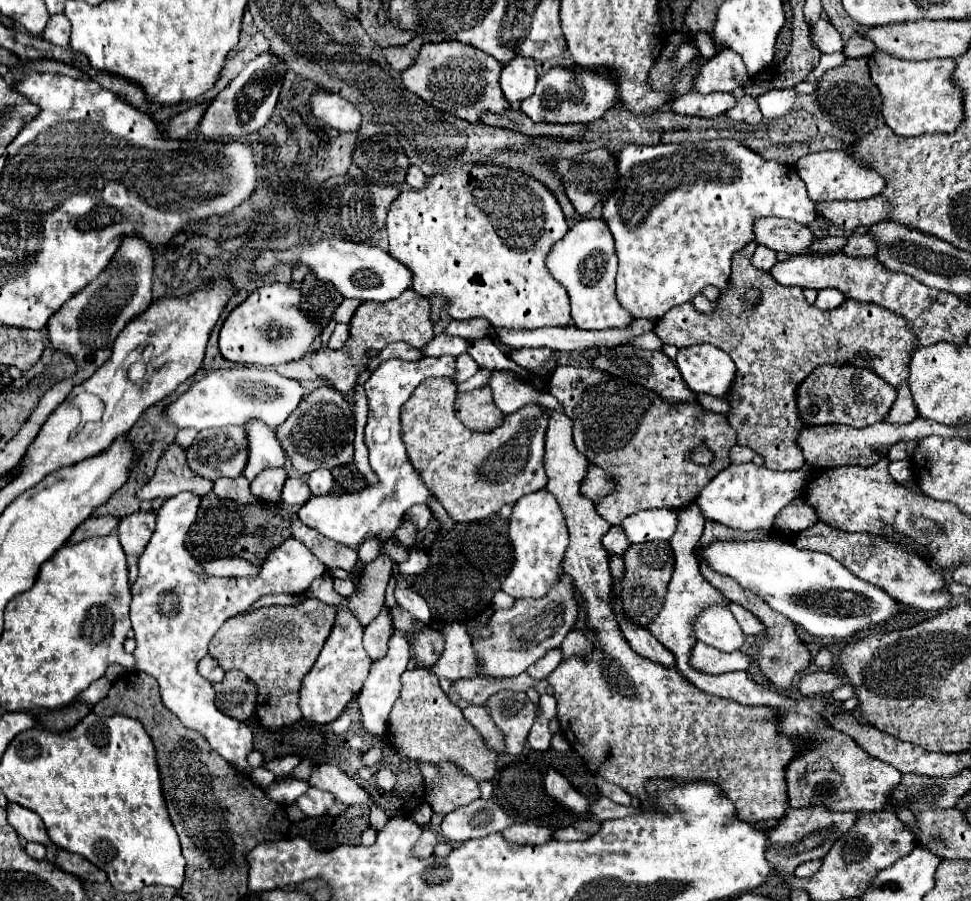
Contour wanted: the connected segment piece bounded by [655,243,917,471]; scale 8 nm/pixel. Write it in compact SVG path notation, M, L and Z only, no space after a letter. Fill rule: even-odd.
M749 243L733 257L731 287L729 291L719 295L715 313L703 315L695 311L691 303L683 303L669 309L657 321L655 333L667 345L687 347L687 345L697 345L697 343L711 343L727 351L737 365L737 379L733 385L733 393L727 399L733 409L729 411L727 421L735 429L737 443L751 447L755 453L759 453L765 459L765 467L769 469L797 471L805 463L801 449L795 443L797 433L801 431L801 425L803 425L797 415L797 405L795 405L795 389L801 383L801 379L805 379L819 365L847 365L849 363L855 367L871 369L877 375L881 375L887 383L897 387L899 383L909 379L909 359L917 345L917 339L913 331L909 331L909 325L905 323L903 317L893 315L891 311L885 311L883 307L877 307L873 303L846 299L833 311L821 311L815 305L809 305L805 301L801 287L785 287L777 283L769 275L769 271L755 269L751 263L753 251L755 251L755 243ZM745 287L755 287L761 291L761 301L755 307L745 307L745 303L741 301L741 293L745 291Z

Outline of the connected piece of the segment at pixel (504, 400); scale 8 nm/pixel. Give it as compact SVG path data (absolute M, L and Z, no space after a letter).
M493 371L489 387L493 389L495 405L505 413L515 413L519 407L529 405L531 401L537 401L545 407L551 407L555 411L563 411L559 401L553 399L549 393L535 393L527 383L519 383L513 373L509 371Z

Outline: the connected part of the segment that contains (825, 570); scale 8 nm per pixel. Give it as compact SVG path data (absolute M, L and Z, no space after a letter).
M781 537L697 545L695 557L705 561L711 571L737 579L743 589L753 591L773 611L785 615L815 637L853 637L861 629L887 621L901 609L889 593L861 581L833 557L797 549Z

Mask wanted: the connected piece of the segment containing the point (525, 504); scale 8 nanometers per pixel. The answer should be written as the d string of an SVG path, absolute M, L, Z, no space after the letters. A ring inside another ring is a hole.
M541 489L539 493L525 495L513 503L513 513L509 517L509 541L513 543L513 567L511 573L505 579L505 591L519 599L519 597L543 597L553 587L563 555L569 543L565 517L561 515L561 509L555 501L555 497Z

